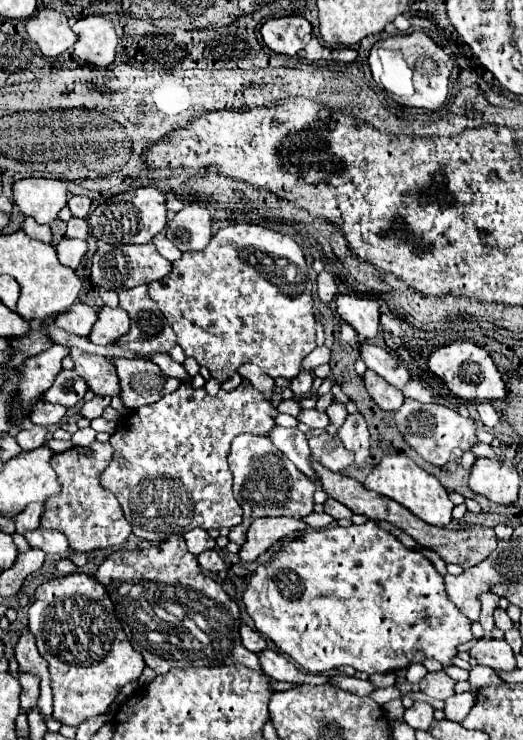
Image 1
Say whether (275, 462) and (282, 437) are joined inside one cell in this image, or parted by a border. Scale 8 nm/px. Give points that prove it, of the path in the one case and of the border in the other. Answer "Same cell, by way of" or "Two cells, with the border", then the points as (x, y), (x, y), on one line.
Two cells, with the border (267, 436), (272, 440), (272, 444), (278, 450), (281, 450), (281, 453), (284, 453), (285, 457), (288, 457), (300, 469), (301, 473)

